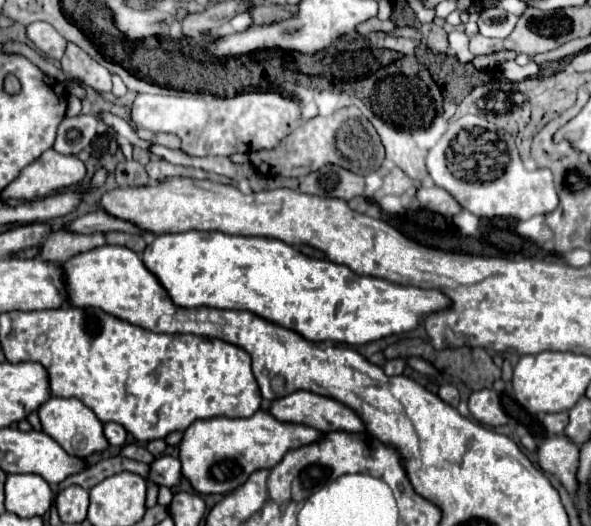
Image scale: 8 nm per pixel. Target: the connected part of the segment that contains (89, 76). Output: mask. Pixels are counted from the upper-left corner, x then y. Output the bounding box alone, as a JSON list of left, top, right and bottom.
[60,43,112,93]

